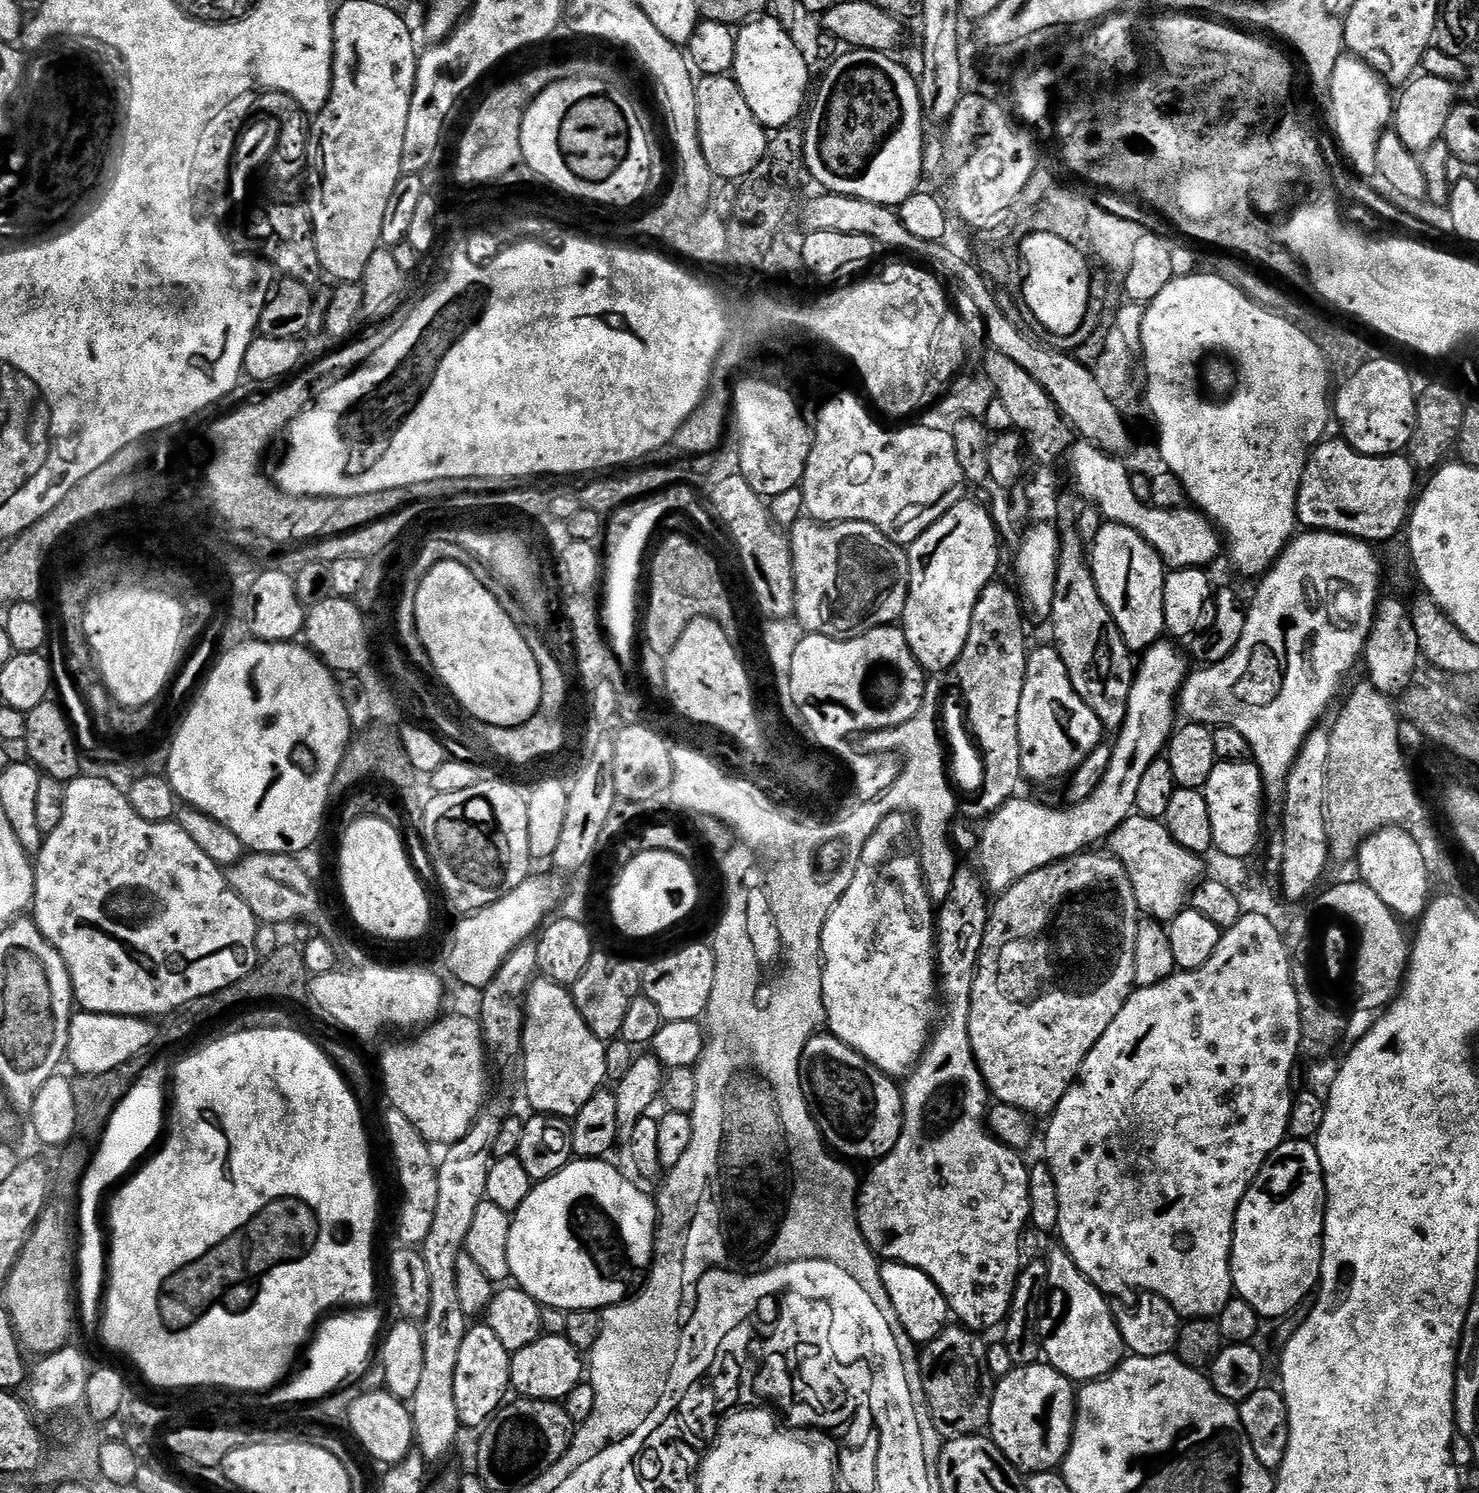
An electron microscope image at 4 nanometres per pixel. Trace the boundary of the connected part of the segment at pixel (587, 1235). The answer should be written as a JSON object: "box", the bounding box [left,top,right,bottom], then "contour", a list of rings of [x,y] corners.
{"box":[506,1158,657,1312],"contour":[[[576,1158],[550,1178],[539,1181],[532,1193],[511,1213],[508,1225],[508,1262],[506,1272],[530,1298],[543,1307],[569,1312],[593,1312],[613,1304],[622,1304],[629,1295],[628,1288],[636,1284],[632,1276],[624,1280],[608,1280],[608,1248],[621,1252],[632,1268],[649,1267],[653,1259],[653,1240],[657,1229],[657,1201],[647,1196],[632,1180],[627,1180],[612,1164],[600,1158]]]}

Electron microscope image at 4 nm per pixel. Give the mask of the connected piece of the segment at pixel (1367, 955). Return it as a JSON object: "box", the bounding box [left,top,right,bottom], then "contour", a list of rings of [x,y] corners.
{"box":[1319,882,1410,1013],"contour":[[[1363,882],[1356,884],[1336,884],[1333,888],[1325,887],[1319,893],[1324,904],[1332,904],[1332,908],[1340,908],[1340,912],[1348,912],[1356,924],[1364,932],[1364,948],[1360,951],[1360,972],[1356,972],[1356,980],[1360,984],[1354,990],[1356,996],[1356,1008],[1360,1012],[1379,1013],[1387,1009],[1400,994],[1408,974],[1408,962],[1410,959],[1410,940],[1404,937],[1401,921],[1370,890],[1370,886]]]}

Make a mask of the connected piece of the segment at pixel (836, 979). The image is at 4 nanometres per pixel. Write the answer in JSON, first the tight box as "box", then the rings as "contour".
{"box":[820,813,938,1078],"contour":[[[892,813],[859,849],[860,861],[852,868],[850,886],[834,910],[830,910],[820,939],[827,1031],[866,1057],[875,1068],[881,1068],[889,1078],[907,1077],[916,1067],[928,1046],[938,1016],[938,1004],[935,1004],[938,1000],[937,913],[934,901],[928,895],[919,859],[915,855],[900,856],[900,823],[903,820],[906,820],[905,813]]]}

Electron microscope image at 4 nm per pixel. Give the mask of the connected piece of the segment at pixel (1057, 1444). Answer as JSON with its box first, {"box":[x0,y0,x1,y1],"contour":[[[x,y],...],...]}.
{"box":[988,1362,1076,1473],"contour":[[[1047,1362],[1013,1367],[1010,1374],[995,1381],[992,1389],[992,1409],[988,1419],[990,1438],[1021,1473],[1059,1469],[1072,1445],[1076,1398],[1073,1381]]]}

